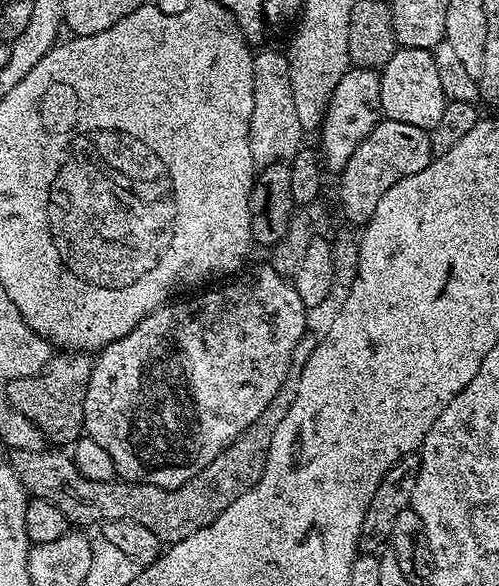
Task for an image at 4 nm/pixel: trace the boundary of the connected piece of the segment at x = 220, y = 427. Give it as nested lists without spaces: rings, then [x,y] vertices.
[[[269,265],[250,267],[240,270],[230,281],[219,285],[224,287],[219,287],[216,291],[207,291],[196,299],[183,299],[180,303],[175,303],[176,301],[164,303],[143,318],[125,337],[113,341],[94,356],[89,389],[85,393],[83,430],[86,438],[97,441],[97,445],[101,445],[101,449],[105,449],[109,457],[113,457],[115,473],[120,480],[129,483],[148,483],[158,487],[185,485],[185,481],[201,473],[201,469],[205,469],[209,461],[216,459],[227,446],[237,441],[237,437],[241,437],[241,433],[245,433],[245,429],[249,429],[249,425],[253,425],[253,421],[261,417],[265,405],[269,405],[269,401],[277,397],[281,389],[281,381],[285,381],[285,373],[289,373],[289,361],[293,357],[293,349],[309,329],[309,323],[307,323],[309,309],[301,301],[294,282],[288,276],[277,273]]]

